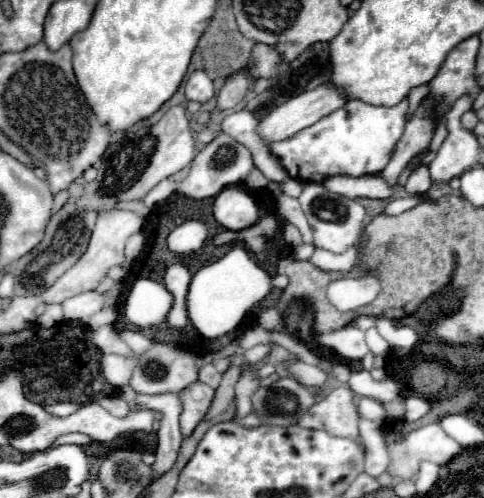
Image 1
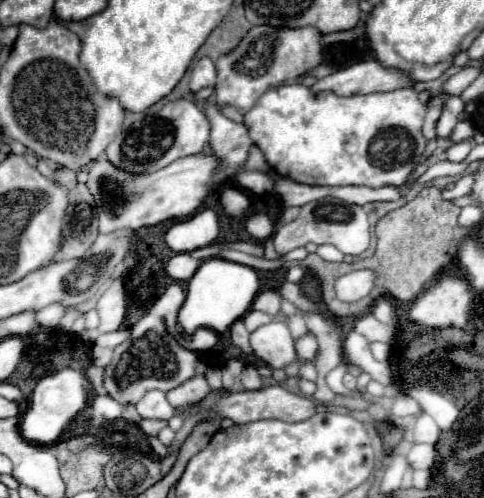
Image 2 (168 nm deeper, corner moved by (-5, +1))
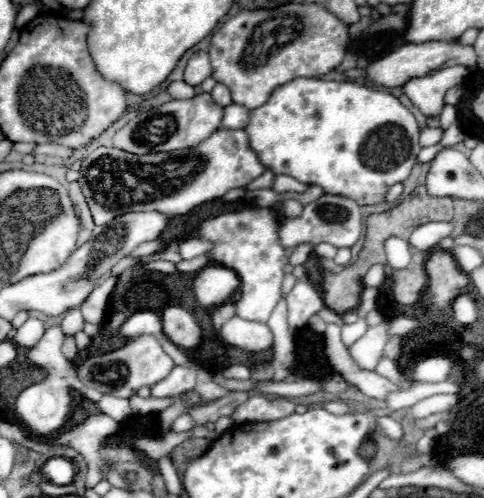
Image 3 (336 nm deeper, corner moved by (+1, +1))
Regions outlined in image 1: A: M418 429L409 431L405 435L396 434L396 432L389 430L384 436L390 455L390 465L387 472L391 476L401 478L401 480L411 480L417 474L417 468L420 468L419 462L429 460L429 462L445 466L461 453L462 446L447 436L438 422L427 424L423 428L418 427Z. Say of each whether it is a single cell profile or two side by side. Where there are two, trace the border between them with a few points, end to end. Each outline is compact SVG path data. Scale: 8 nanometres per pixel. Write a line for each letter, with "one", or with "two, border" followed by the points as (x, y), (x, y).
A: one

